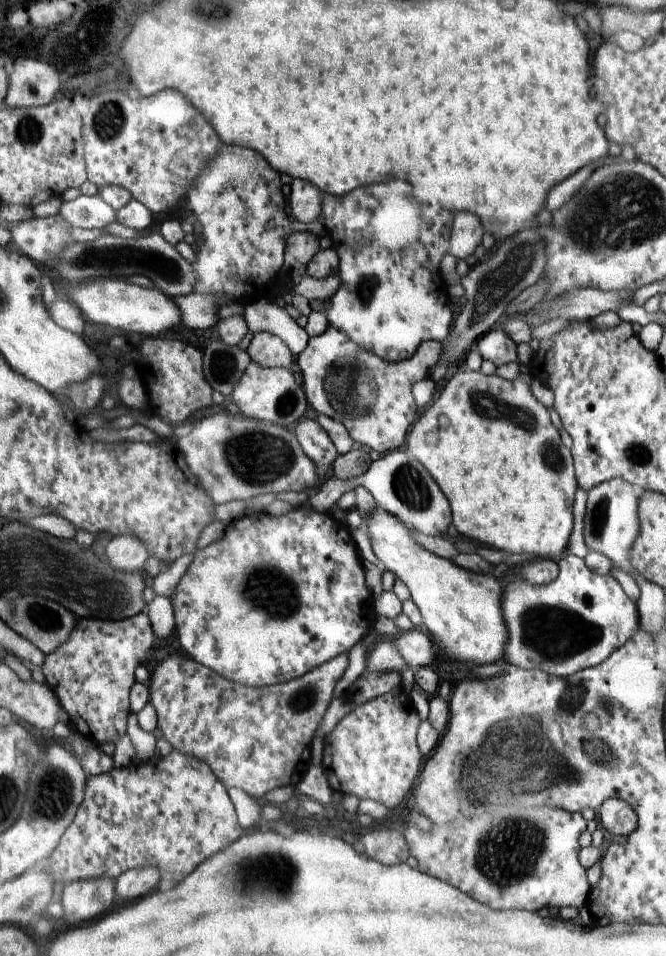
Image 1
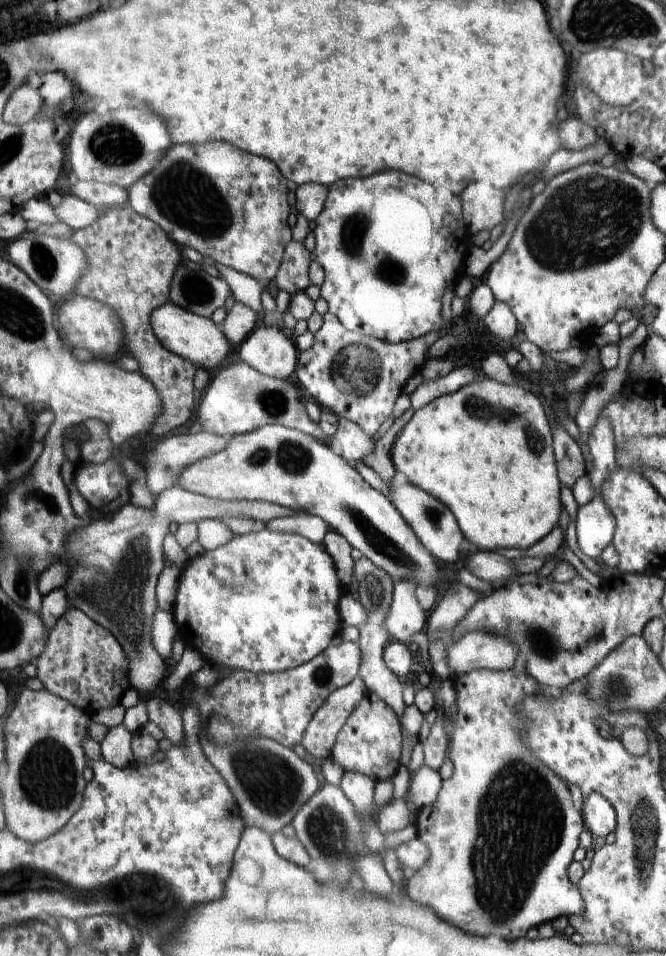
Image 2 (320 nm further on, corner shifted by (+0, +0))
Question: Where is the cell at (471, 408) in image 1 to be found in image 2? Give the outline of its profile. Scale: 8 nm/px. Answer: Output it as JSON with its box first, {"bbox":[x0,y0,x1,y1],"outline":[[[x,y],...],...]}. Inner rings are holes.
{"bbox":[392,377,562,551],"outline":[[[486,377],[483,381],[470,382],[457,392],[444,394],[432,400],[424,408],[416,410],[404,430],[399,433],[394,448],[392,448],[392,462],[394,462],[394,469],[405,474],[414,486],[421,487],[422,490],[430,492],[434,498],[446,502],[446,506],[450,510],[454,510],[454,515],[457,516],[458,523],[461,524],[462,534],[481,551],[493,551],[499,548],[530,549],[533,545],[541,542],[542,538],[548,537],[553,532],[554,526],[558,524],[560,510],[562,510],[560,480],[558,480],[556,460],[554,460],[554,452],[552,452],[552,434],[548,432],[548,418],[544,414],[542,402],[534,394],[526,392],[526,389],[518,385],[505,384]]]}

